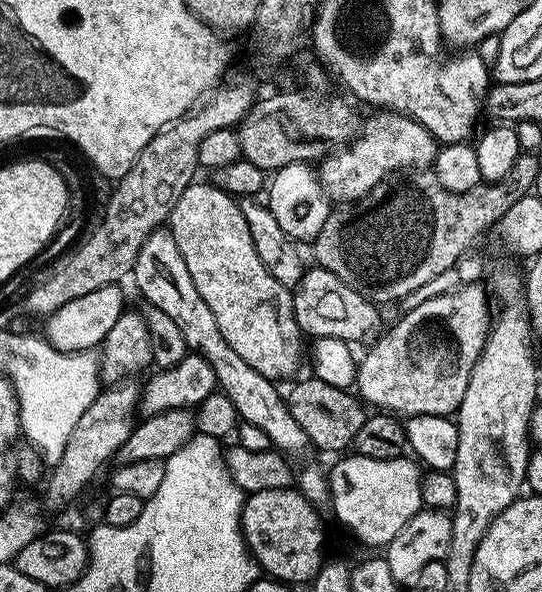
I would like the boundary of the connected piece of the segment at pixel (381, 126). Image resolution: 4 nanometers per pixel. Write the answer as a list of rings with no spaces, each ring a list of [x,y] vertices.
[[[388,108],[378,109],[362,121],[356,138],[347,146],[340,146],[326,154],[319,162],[319,177],[325,194],[334,203],[359,200],[388,174],[410,168],[429,168],[437,157],[439,143],[426,126],[406,114]]]

